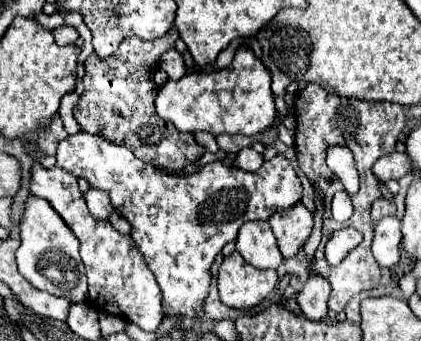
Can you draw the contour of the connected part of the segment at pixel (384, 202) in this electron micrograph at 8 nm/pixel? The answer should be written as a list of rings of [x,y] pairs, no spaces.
[[[377,199],[373,203],[373,209],[371,209],[371,219],[373,219],[373,225],[383,217],[383,215],[395,215],[395,201],[393,199]]]

